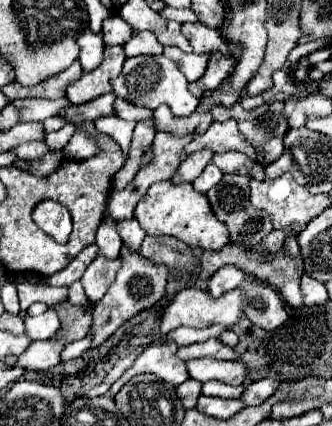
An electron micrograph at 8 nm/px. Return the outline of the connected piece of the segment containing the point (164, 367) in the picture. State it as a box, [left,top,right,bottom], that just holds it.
[110,343,188,395]

